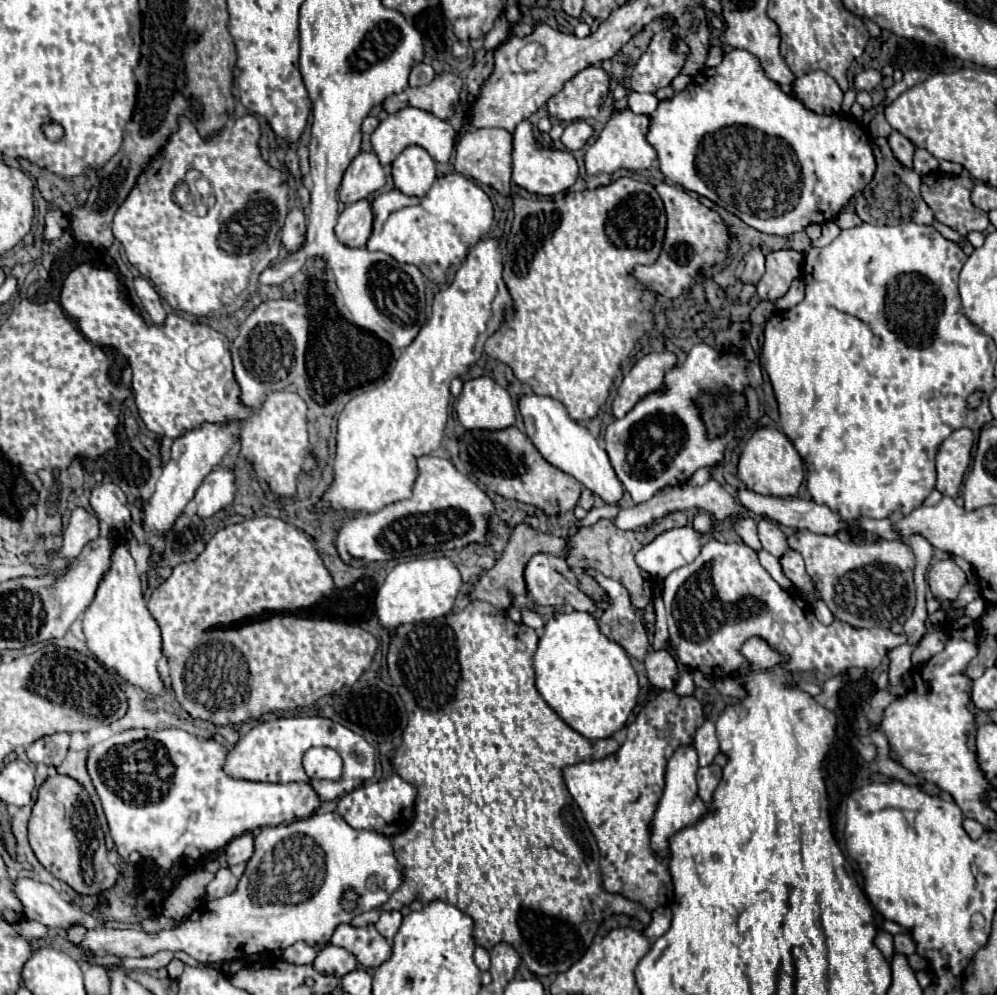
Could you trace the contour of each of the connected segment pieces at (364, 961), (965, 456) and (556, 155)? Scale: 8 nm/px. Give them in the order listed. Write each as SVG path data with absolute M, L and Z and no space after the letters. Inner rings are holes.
M339 925L337 933L333 933L331 943L349 949L365 969L379 967L391 957L391 945L387 943L385 937L377 933L373 925L369 927Z
M963 427L953 431L937 451L937 491L956 497L969 467L973 447L973 431Z
M523 119L513 133L513 181L537 195L555 195L569 189L577 181L577 161L569 151L537 149L533 137L533 125Z

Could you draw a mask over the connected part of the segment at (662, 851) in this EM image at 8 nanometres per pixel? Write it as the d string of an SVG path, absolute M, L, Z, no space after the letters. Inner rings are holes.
M681 745L667 763L665 791L663 791L661 801L659 801L657 813L653 817L653 823L651 823L651 849L655 853L659 853L661 857L669 855L669 849L667 849L669 837L673 833L677 833L679 829L699 821L703 817L703 813L707 811L707 805L701 799L697 799L697 783L695 783L697 769L699 769L699 759L697 759L697 751L693 745Z

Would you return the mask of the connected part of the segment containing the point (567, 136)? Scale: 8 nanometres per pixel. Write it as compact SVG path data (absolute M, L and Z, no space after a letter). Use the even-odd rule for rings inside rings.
M571 121L571 123L567 123L567 127L561 135L561 143L569 151L577 151L577 149L585 147L589 137L593 137L593 127L587 121Z

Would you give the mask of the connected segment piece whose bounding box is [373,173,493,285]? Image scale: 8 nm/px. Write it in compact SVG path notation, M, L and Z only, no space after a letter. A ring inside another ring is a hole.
M451 173L439 177L419 205L397 209L385 221L381 237L373 237L373 251L383 251L399 263L415 265L427 279L441 285L445 283L447 269L465 259L467 249L489 231L492 223L493 203L487 193L471 179Z

